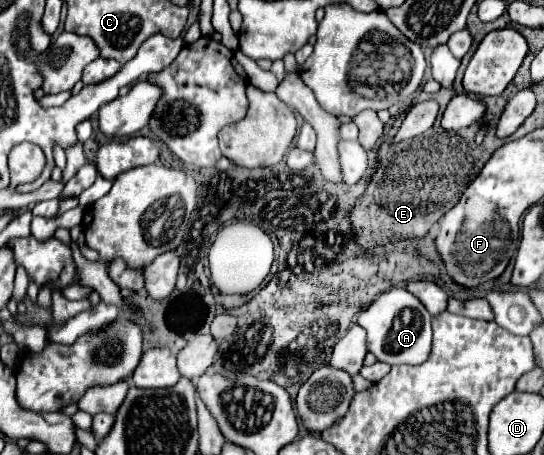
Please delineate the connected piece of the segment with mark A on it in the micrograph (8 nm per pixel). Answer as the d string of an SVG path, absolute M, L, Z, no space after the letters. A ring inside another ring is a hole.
M391 288L383 292L367 310L361 312L359 326L367 332L367 352L389 366L423 364L431 352L431 314L405 288Z

